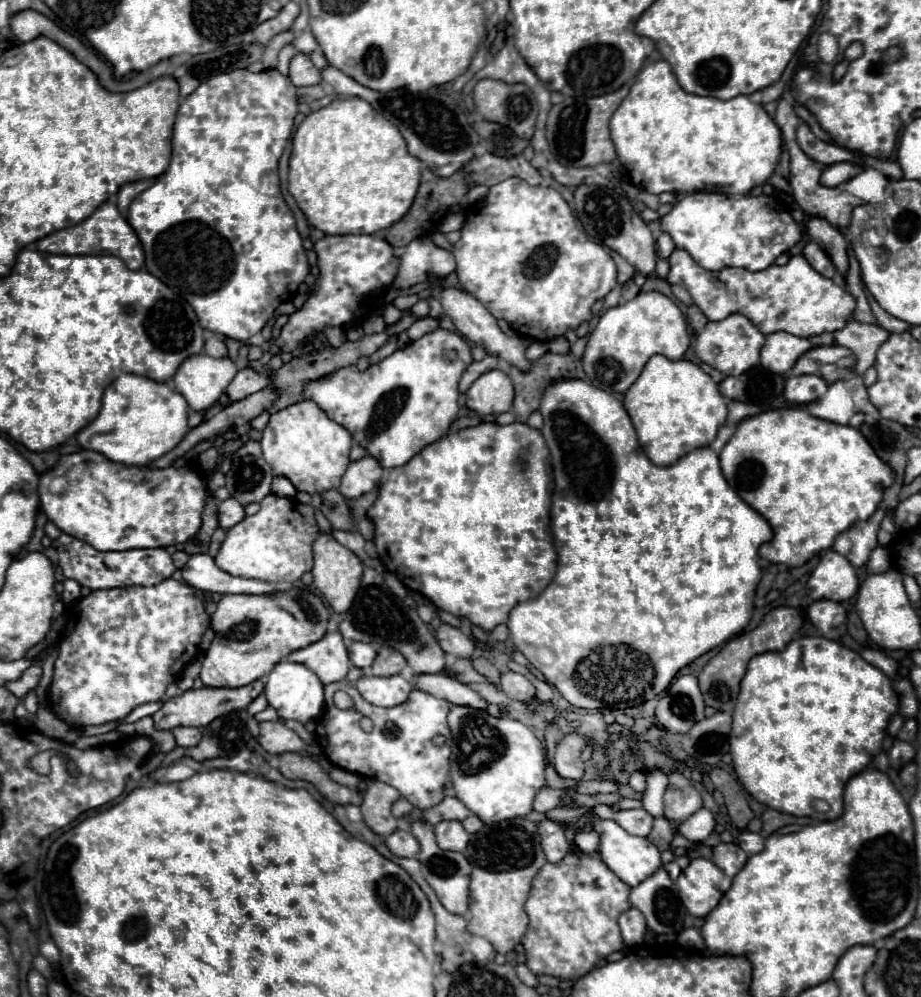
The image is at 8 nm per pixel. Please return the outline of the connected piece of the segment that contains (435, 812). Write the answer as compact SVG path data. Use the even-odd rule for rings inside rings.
M454 795L444 797L436 807L424 811L424 819L432 825L436 825L444 819L464 821L468 815L470 815L470 809L466 809L466 805L462 805L462 801L458 801L458 797L454 797Z

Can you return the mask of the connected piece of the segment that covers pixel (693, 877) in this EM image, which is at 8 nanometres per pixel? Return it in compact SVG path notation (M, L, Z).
M704 857L692 859L676 879L678 895L694 917L706 917L720 903L730 885L732 879Z

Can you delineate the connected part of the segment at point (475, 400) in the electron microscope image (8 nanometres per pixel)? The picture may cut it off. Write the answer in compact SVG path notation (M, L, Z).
M492 369L490 373L484 373L466 391L466 407L482 415L486 413L500 415L510 411L512 399L514 399L512 381L500 369Z

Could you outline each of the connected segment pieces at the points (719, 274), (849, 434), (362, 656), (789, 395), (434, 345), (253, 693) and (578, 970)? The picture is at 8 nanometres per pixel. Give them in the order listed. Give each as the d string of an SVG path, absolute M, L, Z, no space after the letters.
M674 249L668 263L668 283L684 285L692 295L692 301L710 321L726 319L730 313L742 313L764 335L776 331L786 331L798 337L812 337L824 331L834 333L846 325L856 309L854 297L832 279L816 273L802 255L792 257L786 265L770 265L768 269L756 273L734 267L726 267L722 271L702 269L684 249Z
M804 409L766 411L740 421L720 453L720 467L728 485L766 517L774 531L774 539L760 547L760 557L788 567L804 565L816 553L830 549L836 535L852 523L866 521L882 501L882 483L892 483L892 469L874 453L858 429L818 419Z
M354 641L348 645L348 657L352 661L352 665L360 667L360 669L368 669L376 657L376 649L368 643L360 643L360 641Z
M798 375L788 377L784 383L784 397L790 403L804 405L810 401L816 401L820 395L824 395L828 389L828 383L818 375Z
M438 328L433 337L420 337L408 343L404 349L394 351L386 359L370 365L366 371L358 371L356 365L340 367L318 381L310 381L304 387L306 399L314 401L332 421L340 423L352 439L366 449L382 467L400 467L408 463L426 445L438 441L458 415L458 381L464 369L472 363L472 351L466 339L459 333Z
M258 679L250 685L244 687L200 687L200 689L188 689L182 695L176 695L168 701L164 701L164 705L152 715L154 719L154 727L156 729L174 729L178 725L190 725L190 727L206 727L210 721L214 721L220 715L226 715L234 709L244 709L252 703L252 699L256 699L264 689L264 683Z
M570 845L570 851L562 861L544 863L544 867L536 873L532 881L532 891L524 905L530 919L528 931L522 937L528 969L534 975L552 975L560 981L572 981L590 973L600 959L606 959L610 953L620 951L624 943L618 929L618 917L622 911L632 907L628 895L630 887L608 869L598 851L584 853L576 845Z

